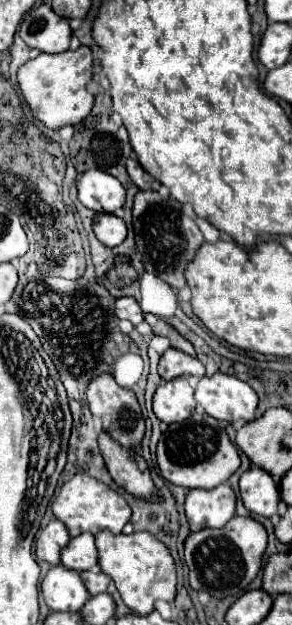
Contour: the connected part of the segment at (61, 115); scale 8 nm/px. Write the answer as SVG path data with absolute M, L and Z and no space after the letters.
M79 47L77 51L65 51L57 55L41 53L39 57L27 61L17 71L17 85L21 97L31 109L33 117L39 119L49 129L61 129L65 125L77 125L83 121L93 107L95 97L87 93L87 83L91 81L93 55L89 47Z

